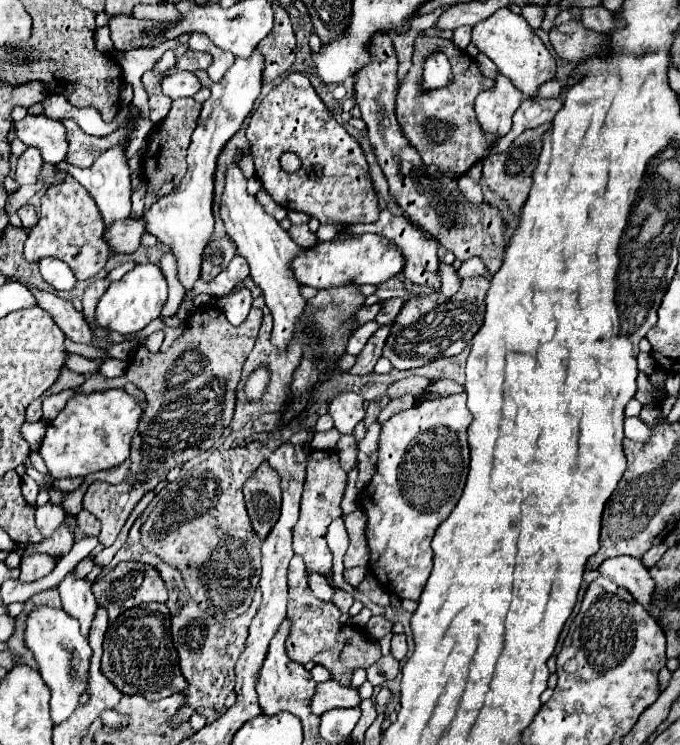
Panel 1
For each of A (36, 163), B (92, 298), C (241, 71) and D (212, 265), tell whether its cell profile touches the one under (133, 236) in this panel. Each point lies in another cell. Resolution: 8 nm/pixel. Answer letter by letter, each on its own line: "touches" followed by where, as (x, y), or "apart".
A: apart
B: apart
C: touches (144, 222)
D: apart

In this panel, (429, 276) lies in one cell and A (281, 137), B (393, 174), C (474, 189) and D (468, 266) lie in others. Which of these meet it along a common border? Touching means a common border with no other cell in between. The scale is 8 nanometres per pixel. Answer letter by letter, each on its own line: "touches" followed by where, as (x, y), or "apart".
A: touches (366, 222)
B: touches (423, 231)
C: apart
D: apart

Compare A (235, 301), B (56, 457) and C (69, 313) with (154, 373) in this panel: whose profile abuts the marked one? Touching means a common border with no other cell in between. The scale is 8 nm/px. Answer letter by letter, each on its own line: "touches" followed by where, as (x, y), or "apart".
A: touches (228, 319)
B: touches (80, 392)
C: apart

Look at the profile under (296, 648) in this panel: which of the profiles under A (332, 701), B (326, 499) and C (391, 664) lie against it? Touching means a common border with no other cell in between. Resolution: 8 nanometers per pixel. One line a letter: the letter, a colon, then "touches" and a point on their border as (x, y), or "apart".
A: touches (340, 683)
B: touches (303, 562)
C: touches (374, 662)

